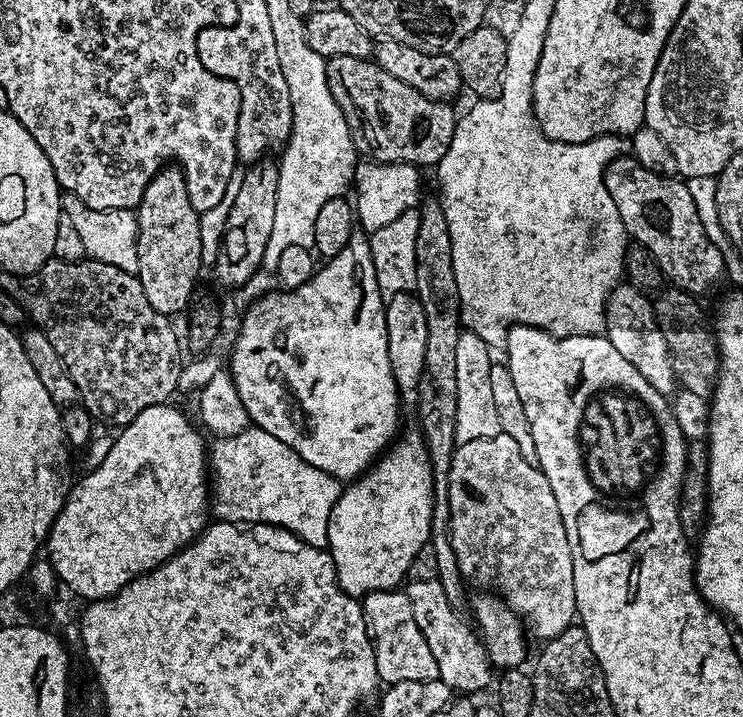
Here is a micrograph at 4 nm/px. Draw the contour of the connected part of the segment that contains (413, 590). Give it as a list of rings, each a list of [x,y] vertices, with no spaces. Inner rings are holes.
[[[412,580],[406,591],[414,612],[414,622],[418,622],[418,630],[422,630],[426,646],[430,646],[430,651],[434,654],[434,662],[438,662],[439,679],[456,694],[480,692],[488,683],[491,685],[494,680],[494,665],[488,659],[483,639],[473,631],[470,624],[468,629],[467,622],[460,617],[461,613],[446,598],[439,580]]]

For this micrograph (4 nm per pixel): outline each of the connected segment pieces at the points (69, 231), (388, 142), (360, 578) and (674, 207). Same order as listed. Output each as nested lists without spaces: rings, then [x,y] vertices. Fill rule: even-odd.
[[[64,192],[60,197],[63,215],[58,222],[58,235],[54,237],[53,257],[57,260],[82,260],[86,253],[91,259],[118,266],[135,274],[138,270],[138,246],[136,245],[136,212],[122,210],[94,210],[86,206],[74,194]],[[84,248],[88,252],[84,252]]]
[[[349,56],[331,57],[328,60],[326,78],[330,94],[334,94],[334,102],[338,102],[344,111],[352,141],[361,157],[377,164],[435,166],[440,163],[442,154],[450,150],[450,138],[454,138],[458,119],[458,112],[451,108],[453,106],[451,103],[426,98],[426,94],[414,90],[414,86],[406,86],[406,82],[398,82],[398,78],[386,74],[386,70],[382,70],[382,66],[378,66],[372,58],[363,60]]]
[[[412,430],[403,436],[404,433],[363,476],[356,477],[341,491],[334,510],[330,510],[327,549],[334,558],[340,589],[347,596],[363,598],[372,592],[399,589],[405,583],[414,554],[432,539],[432,501],[436,499],[432,463],[419,431]]]
[[[621,154],[617,156],[616,159],[610,161],[607,168],[604,169],[606,190],[610,190],[610,198],[614,198],[614,206],[618,206],[618,214],[624,223],[624,231],[628,233],[629,237],[631,237],[639,247],[650,250],[650,254],[654,254],[654,258],[660,263],[663,279],[667,281],[671,287],[681,288],[681,290],[687,292],[689,296],[697,298],[703,297],[703,292],[710,291],[720,279],[723,281],[726,273],[724,271],[724,263],[722,262],[722,254],[718,254],[718,246],[714,246],[714,242],[710,242],[710,238],[706,235],[706,230],[702,230],[702,218],[698,218],[698,206],[694,206],[694,198],[690,198],[690,190],[688,189],[687,183],[680,178],[671,180],[668,176],[659,176],[654,169],[647,168],[644,164],[639,164],[634,157],[628,155],[629,154]]]

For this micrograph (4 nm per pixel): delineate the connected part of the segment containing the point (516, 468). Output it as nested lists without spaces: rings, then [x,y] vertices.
[[[500,431],[494,438],[457,444],[448,475],[448,506],[448,537],[458,558],[460,575],[469,585],[477,584],[480,590],[503,600],[522,617],[527,631],[531,635],[533,632],[540,642],[553,640],[562,630],[573,627],[577,615],[570,538],[546,474],[533,461],[522,458],[514,438]]]

